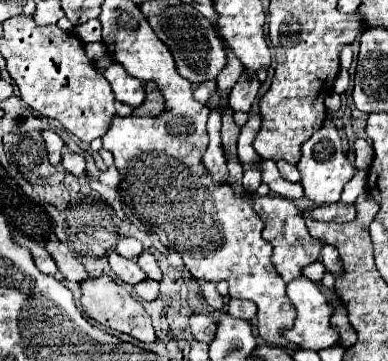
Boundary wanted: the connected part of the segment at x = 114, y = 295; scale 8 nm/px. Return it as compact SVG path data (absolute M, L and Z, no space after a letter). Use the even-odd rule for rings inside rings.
M102 275L102 277L96 277L96 279L86 279L80 283L80 305L82 305L82 311L94 319L96 323L108 327L108 329L114 329L114 331L120 331L120 333L126 333L138 341L144 341L144 343L152 343L156 339L154 335L154 329L152 329L152 321L148 317L148 313L144 311L144 307L128 293L128 289L114 281L112 277L108 275Z

